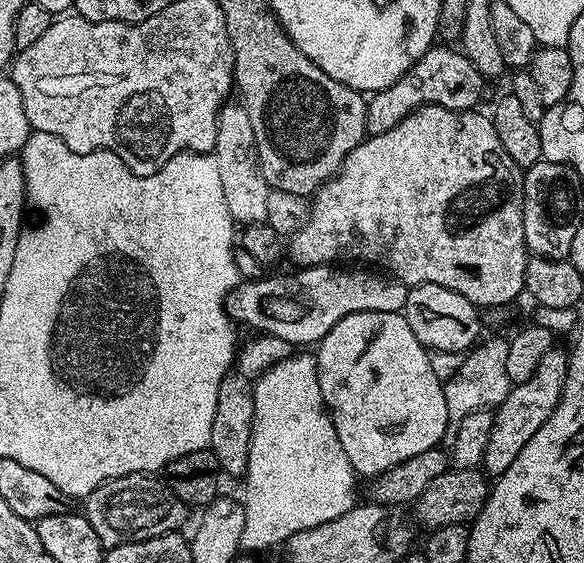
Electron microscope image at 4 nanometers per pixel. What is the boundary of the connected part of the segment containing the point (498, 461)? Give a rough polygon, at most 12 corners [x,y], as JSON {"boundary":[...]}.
{"boundary":[[555,345],[493,412],[480,464],[502,475],[562,396],[568,355]]}

